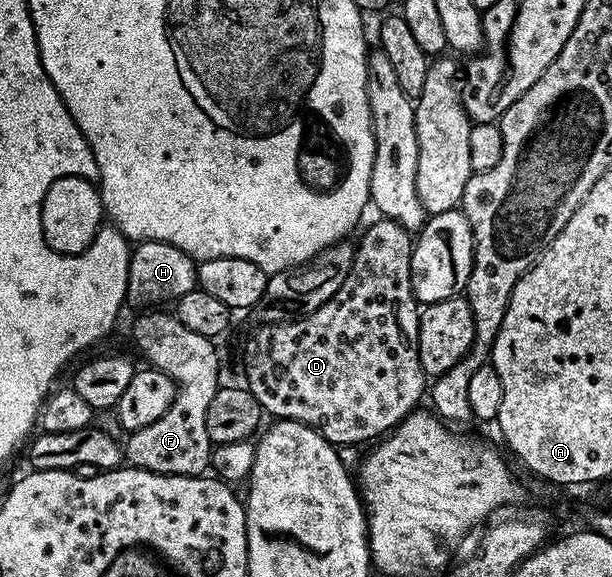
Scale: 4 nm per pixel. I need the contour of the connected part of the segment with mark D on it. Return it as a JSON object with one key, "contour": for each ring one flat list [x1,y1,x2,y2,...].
{"contour":[[377,218,377,221,361,236,361,241,356,241,353,253,353,264,347,273,344,282,339,286,331,299,323,302,321,306,309,316,292,319,288,322,278,323,276,327,262,326,258,332,249,336,245,344,245,380,248,390,259,402,259,406,266,413,269,412,277,420,298,420,307,426,311,426,322,438,334,446,341,444,365,444,368,440,376,441,384,437,386,433,397,427,410,412,418,407,417,404,427,392,427,377,421,359,417,343,419,342,419,322,421,312,413,287,411,286,411,254,413,253,414,237,395,221]]}

